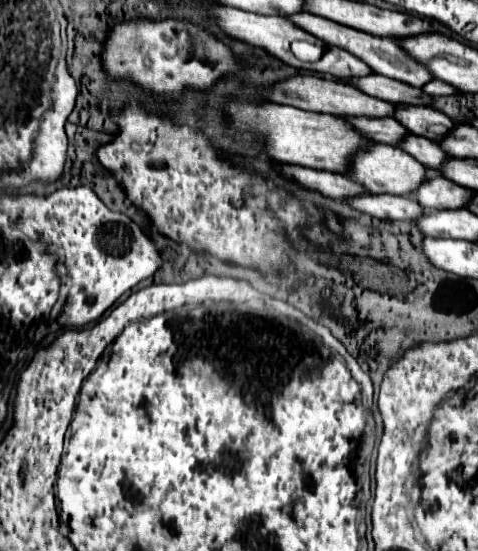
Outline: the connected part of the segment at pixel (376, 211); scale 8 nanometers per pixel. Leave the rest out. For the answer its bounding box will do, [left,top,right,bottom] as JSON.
[343,193,423,221]

